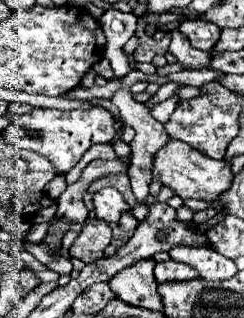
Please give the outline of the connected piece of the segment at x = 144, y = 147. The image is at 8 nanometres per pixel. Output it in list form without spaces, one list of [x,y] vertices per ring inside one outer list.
[[[119,89],[119,91],[115,91],[115,95],[111,97],[111,103],[119,109],[121,121],[123,121],[125,125],[133,127],[133,129],[135,129],[135,133],[137,133],[137,135],[135,135],[135,139],[131,141],[131,151],[133,151],[133,169],[129,169],[129,177],[131,177],[133,193],[135,193],[135,197],[137,197],[137,201],[139,201],[139,203],[137,203],[137,207],[133,209],[133,215],[141,221],[141,217],[145,217],[145,213],[147,213],[147,207],[143,205],[143,201],[145,201],[145,197],[149,195],[149,161],[153,159],[153,153],[157,151],[157,147],[165,145],[165,141],[169,139],[169,135],[165,133],[163,125],[151,117],[151,111],[149,111],[145,105],[141,105],[141,103],[137,103],[137,101],[133,101],[133,93],[131,93],[129,89]]]

